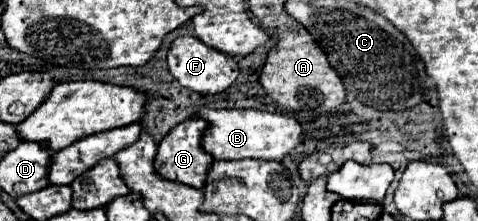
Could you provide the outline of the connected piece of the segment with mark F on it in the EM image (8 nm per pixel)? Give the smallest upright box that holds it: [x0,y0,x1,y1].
[167,37,239,95]

